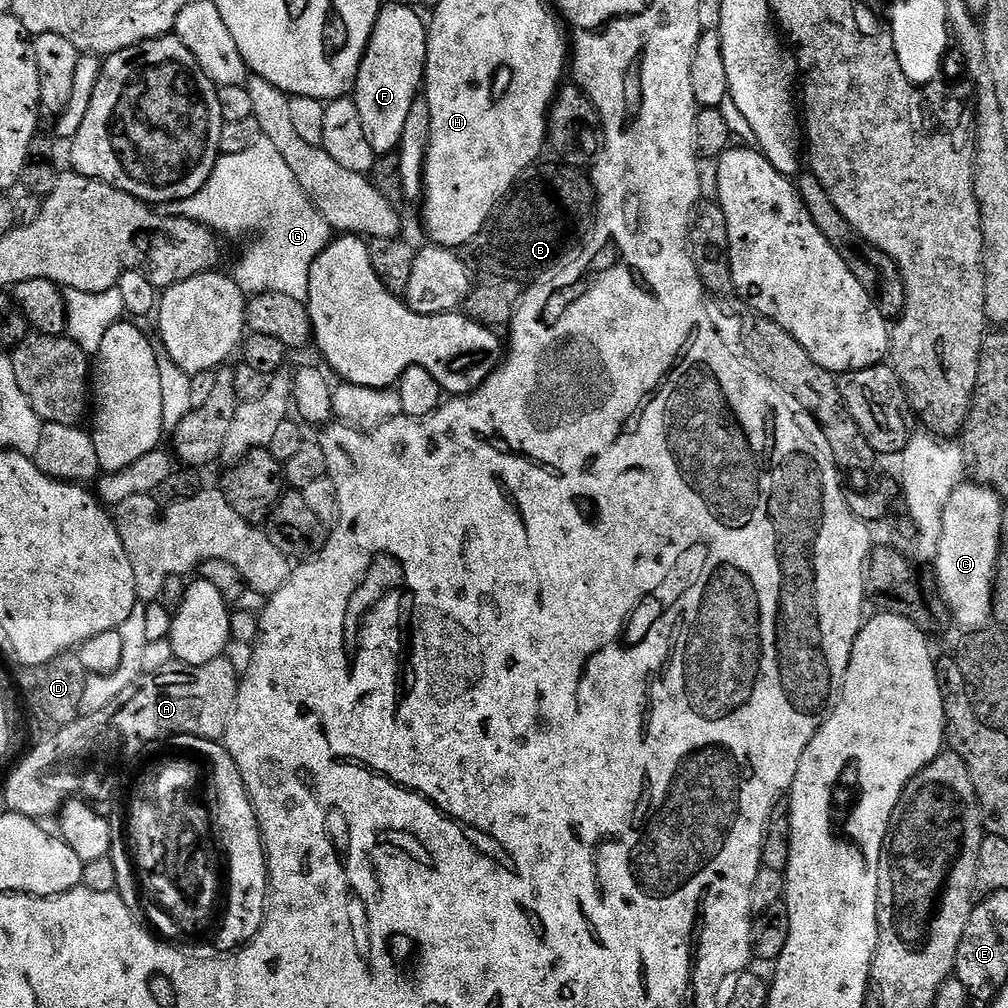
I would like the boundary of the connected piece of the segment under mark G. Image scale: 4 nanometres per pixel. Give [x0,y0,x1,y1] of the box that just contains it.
[174,135,334,301]

